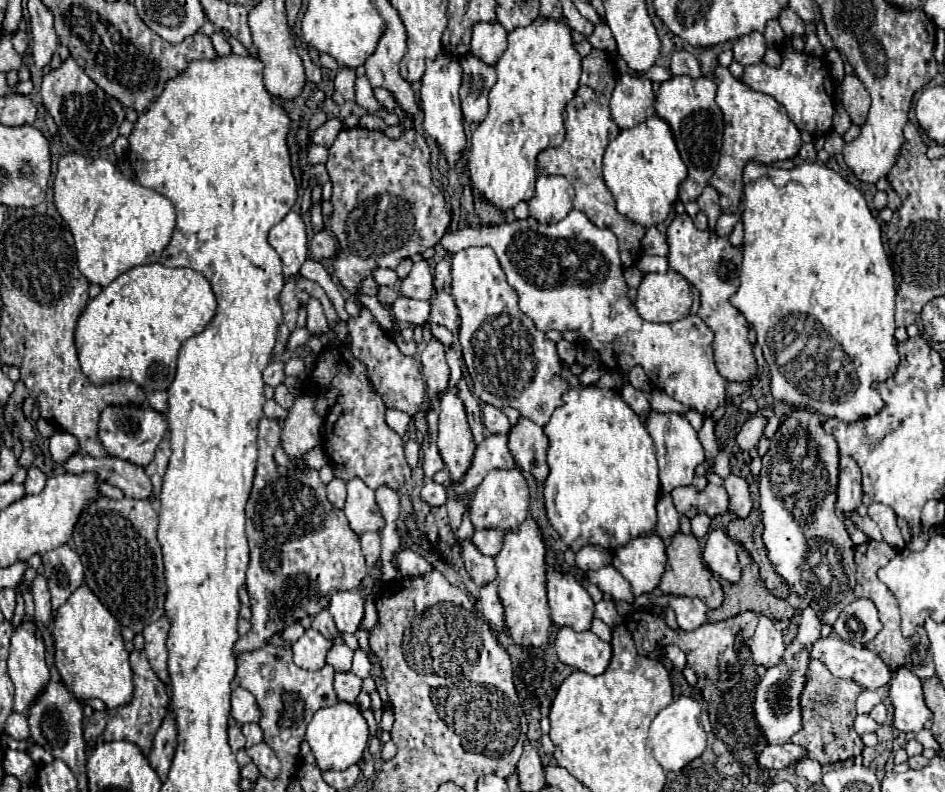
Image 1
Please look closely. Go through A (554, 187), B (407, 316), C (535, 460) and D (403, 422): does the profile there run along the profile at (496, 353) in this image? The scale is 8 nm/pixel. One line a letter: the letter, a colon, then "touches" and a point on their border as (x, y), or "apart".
A: apart
B: apart
C: touches (532, 420)
D: apart

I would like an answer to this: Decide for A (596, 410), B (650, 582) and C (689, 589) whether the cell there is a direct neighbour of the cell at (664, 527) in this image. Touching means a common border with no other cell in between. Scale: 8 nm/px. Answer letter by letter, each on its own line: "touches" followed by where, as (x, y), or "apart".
A: touches (656, 513)
B: touches (660, 537)
C: touches (673, 534)

